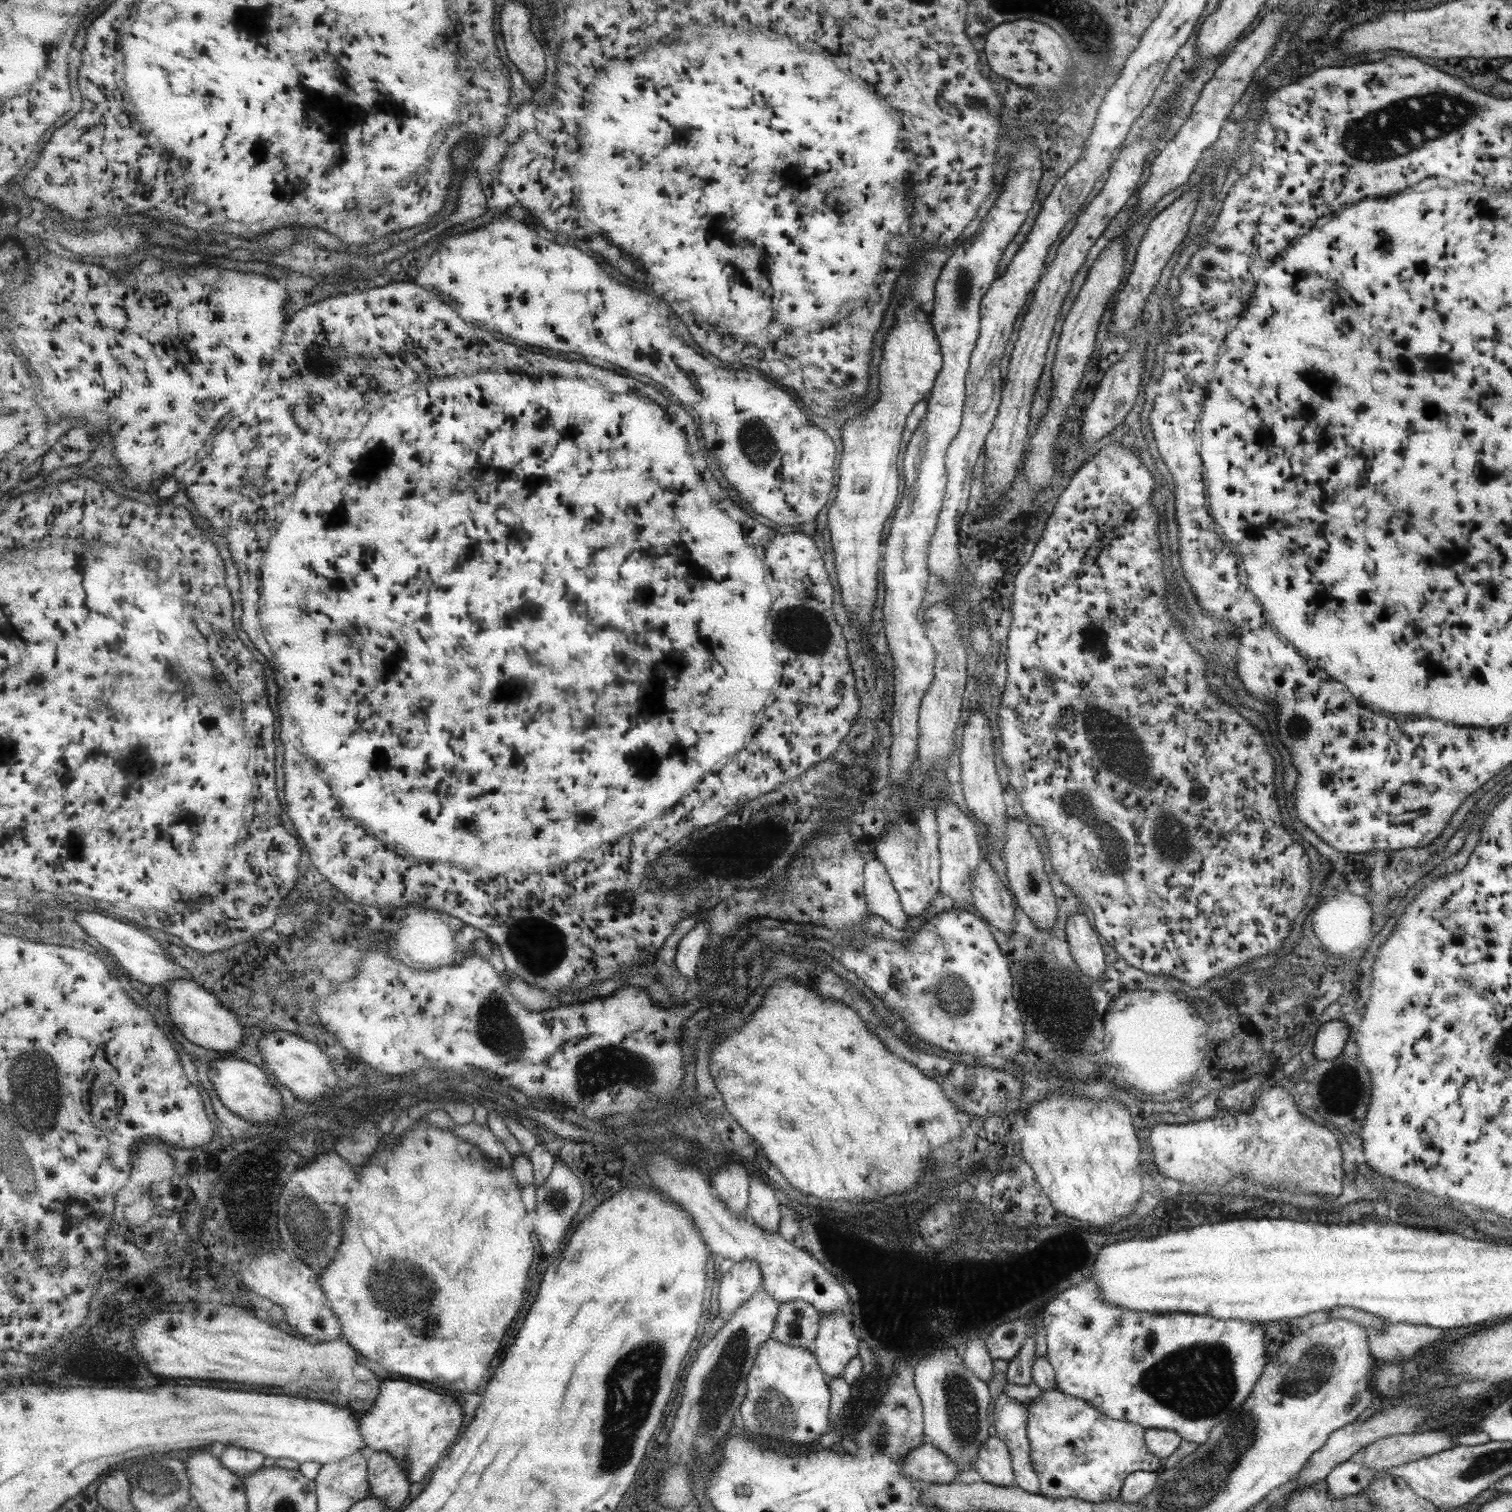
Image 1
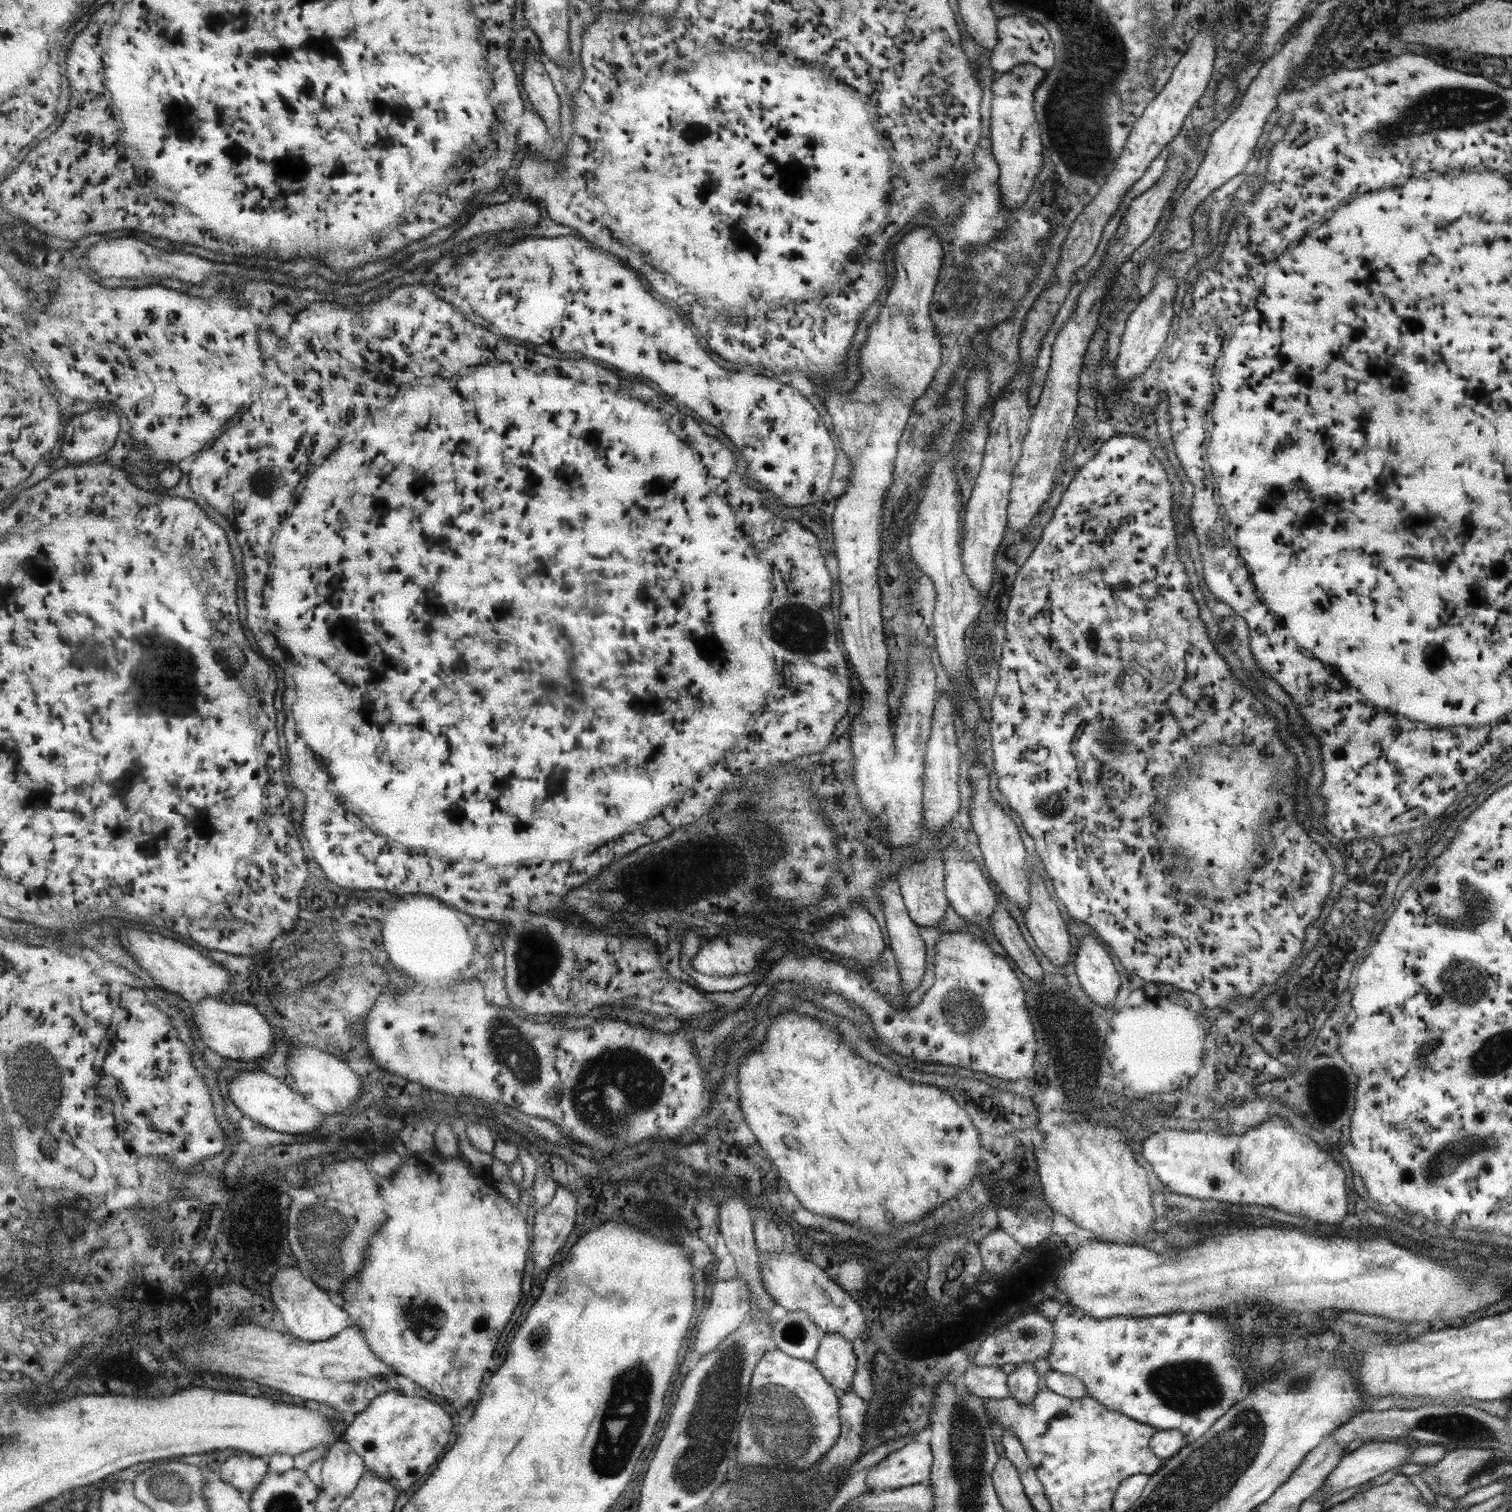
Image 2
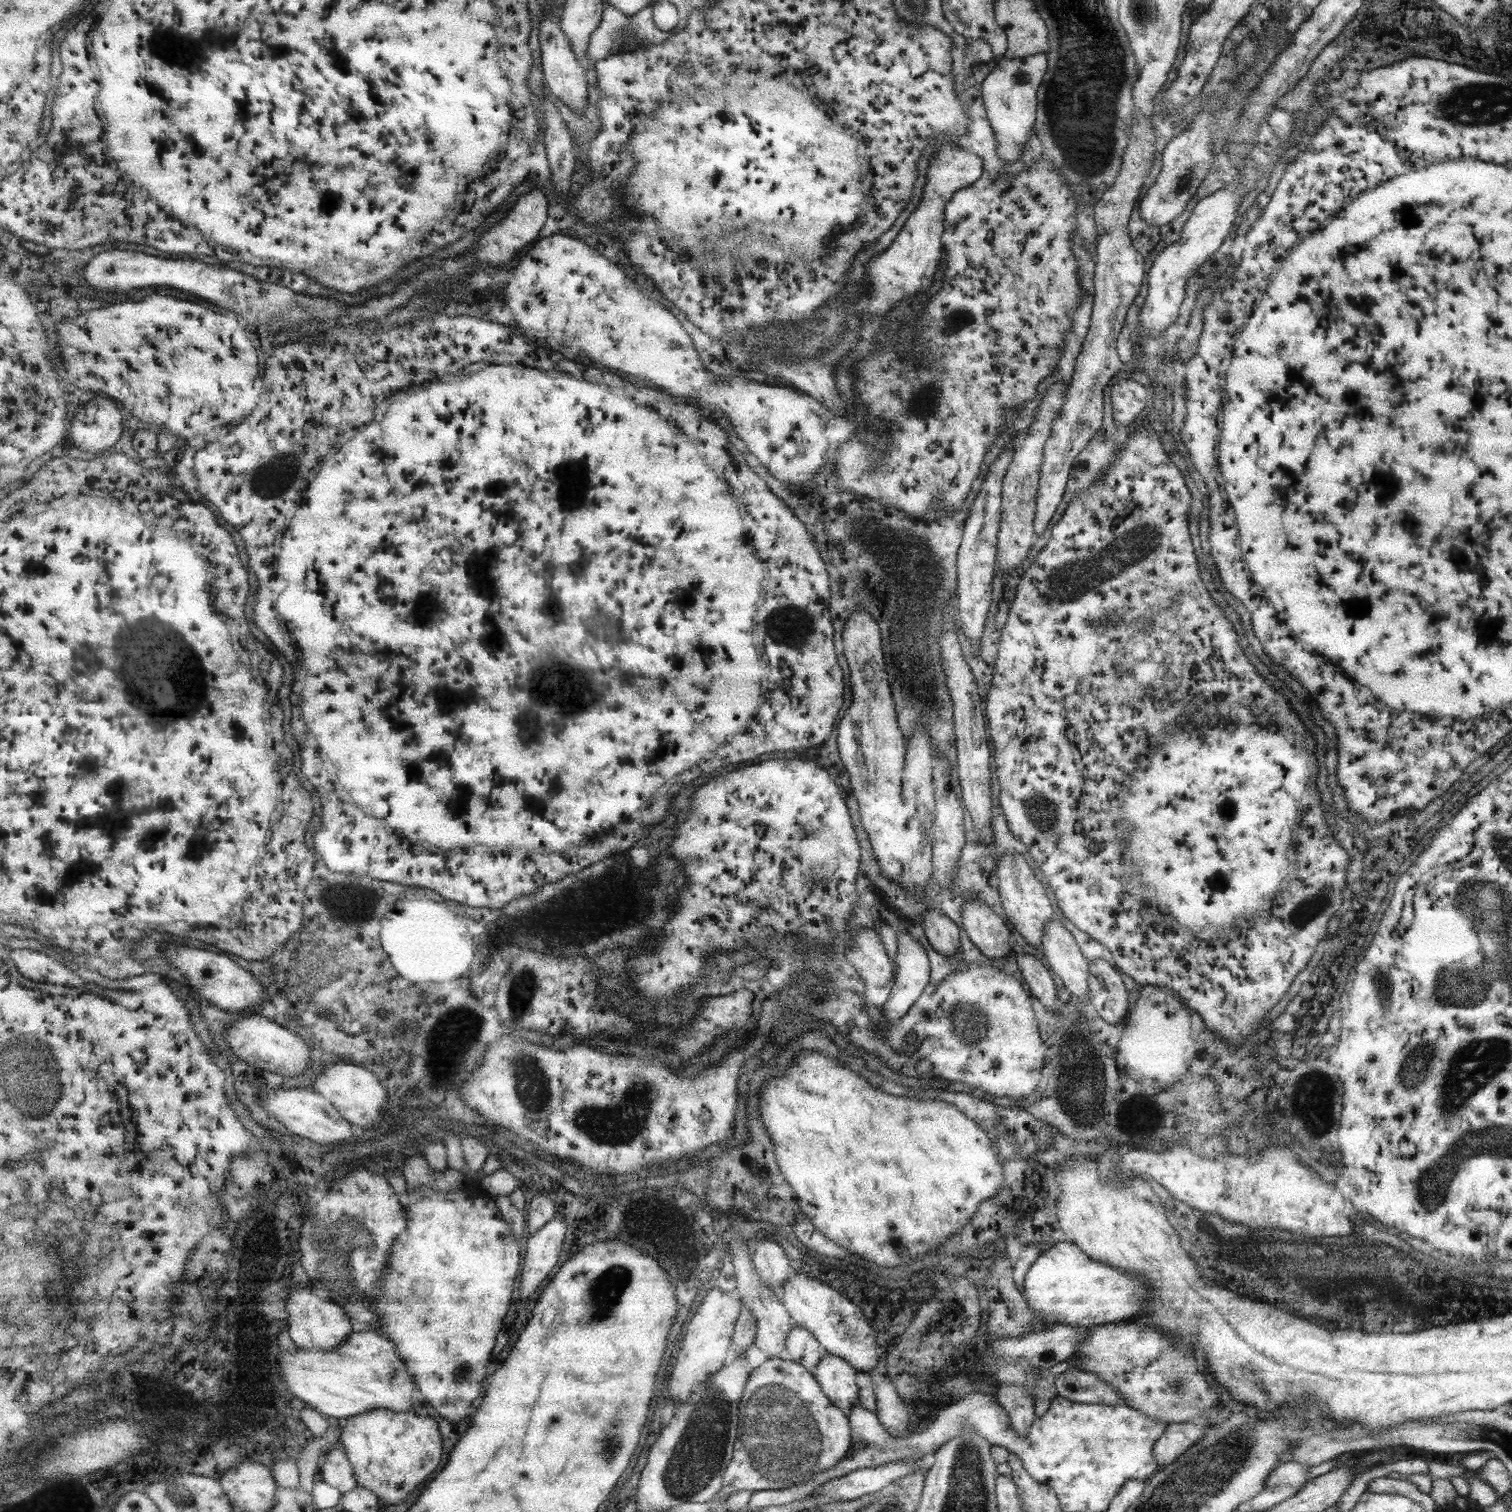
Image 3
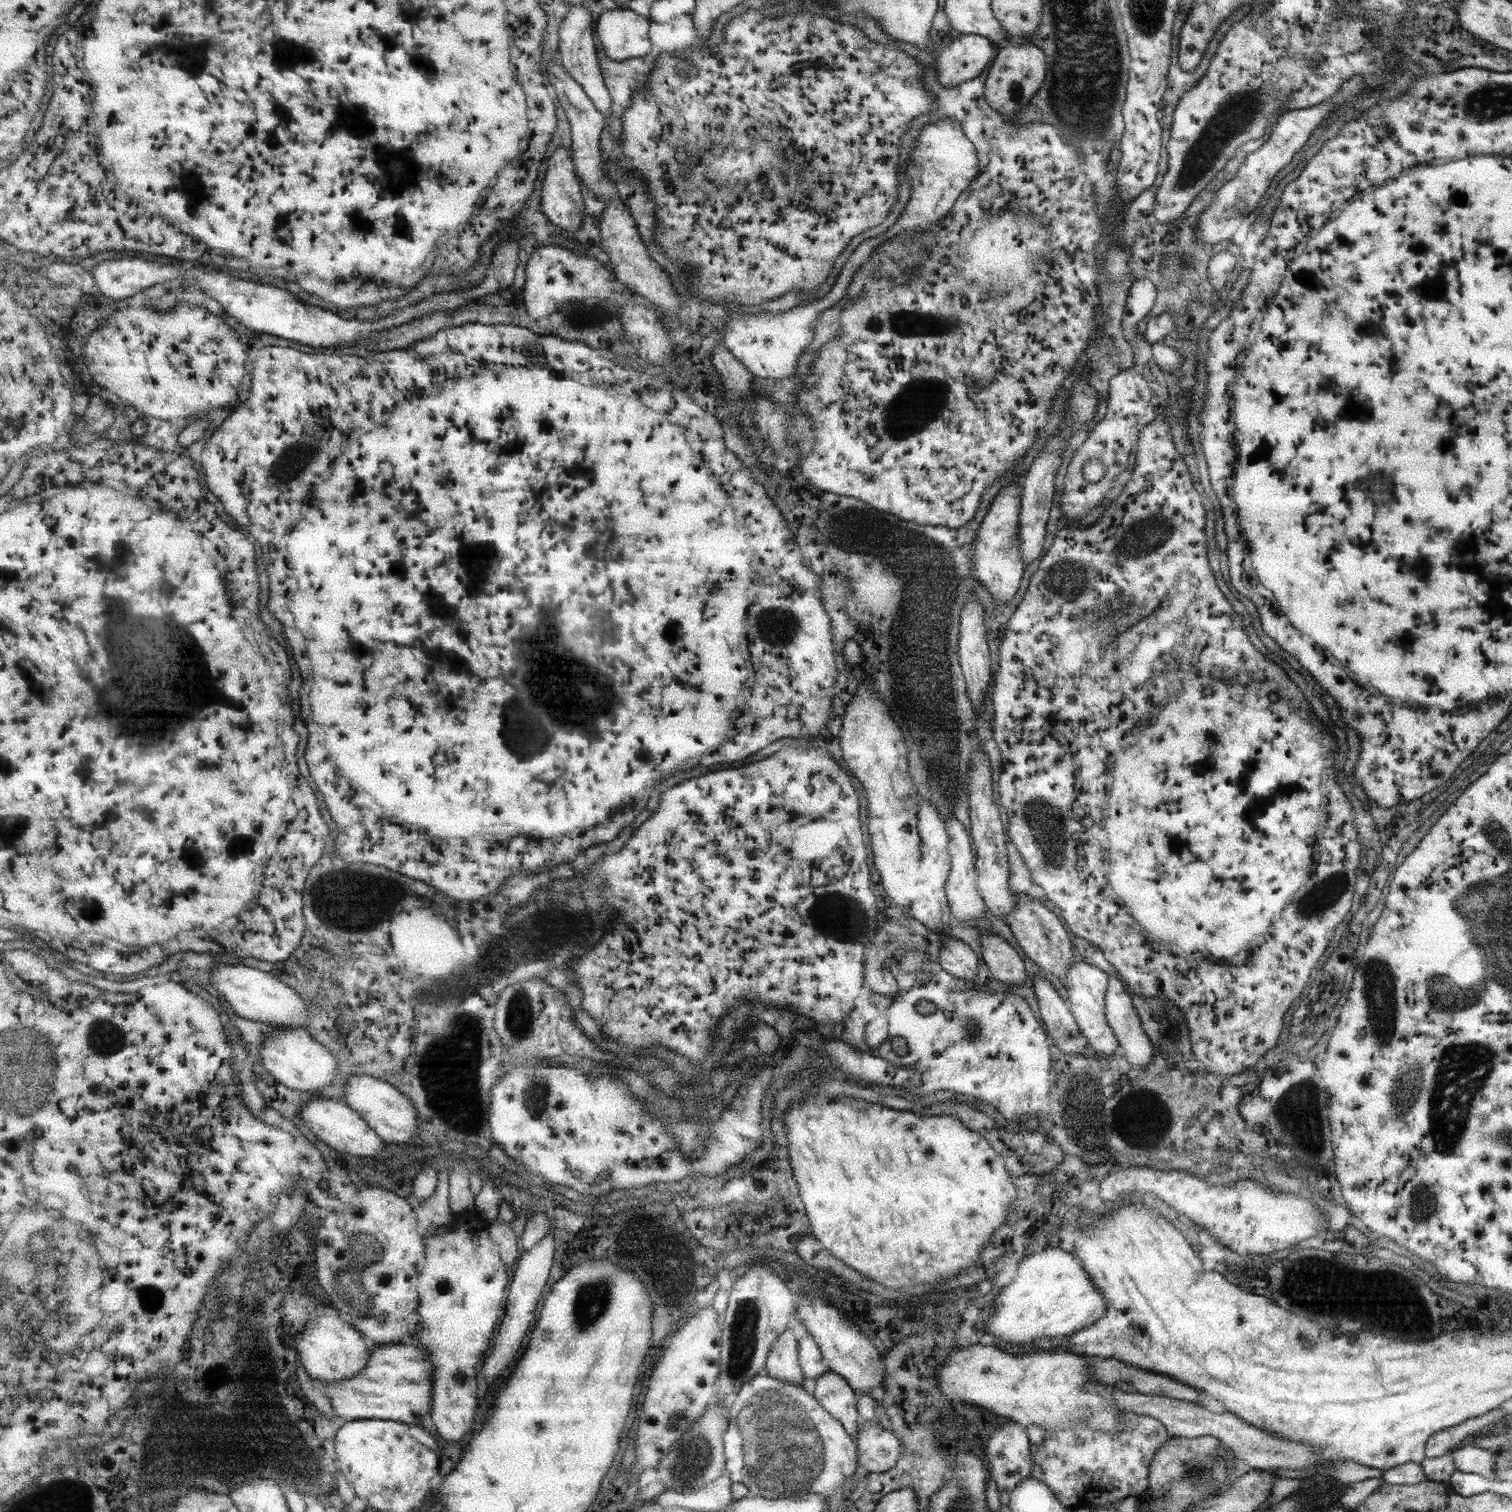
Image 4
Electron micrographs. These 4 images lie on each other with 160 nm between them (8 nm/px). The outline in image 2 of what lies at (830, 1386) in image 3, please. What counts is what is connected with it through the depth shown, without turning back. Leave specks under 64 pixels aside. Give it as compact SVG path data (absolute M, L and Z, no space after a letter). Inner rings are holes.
M824 1334L811 1361L837 1393L849 1390L855 1374L851 1342L841 1334Z

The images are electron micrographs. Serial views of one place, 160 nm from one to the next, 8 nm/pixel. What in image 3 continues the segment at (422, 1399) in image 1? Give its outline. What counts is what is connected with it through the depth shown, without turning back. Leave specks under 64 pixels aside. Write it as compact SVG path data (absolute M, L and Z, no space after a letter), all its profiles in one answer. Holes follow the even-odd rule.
M389 1409L370 1410L366 1413L358 1414L357 1416L346 1419L346 1425L341 1428L341 1430L342 1445L351 1459L358 1483L361 1486L367 1487L369 1490L374 1490L375 1494L378 1494L379 1498L382 1498L383 1503L387 1504L389 1508L399 1506L401 1502L407 1498L407 1494L411 1494L423 1480L433 1480L433 1478L429 1478L429 1476L431 1476L431 1472L435 1472L435 1470L439 1468L441 1458L443 1458L443 1436L441 1436L441 1428L439 1428L437 1420L429 1415L421 1416L421 1414L418 1414L416 1411L394 1411Z

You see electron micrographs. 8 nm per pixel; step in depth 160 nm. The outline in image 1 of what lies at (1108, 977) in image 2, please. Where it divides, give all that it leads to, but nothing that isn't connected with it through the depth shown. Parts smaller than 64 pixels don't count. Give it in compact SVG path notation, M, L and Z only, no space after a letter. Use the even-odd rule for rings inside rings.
M1073 911L1067 917L1067 942L1074 962L1089 978L1097 978L1103 972L1103 950L1099 945L1097 933L1089 926L1081 911Z

